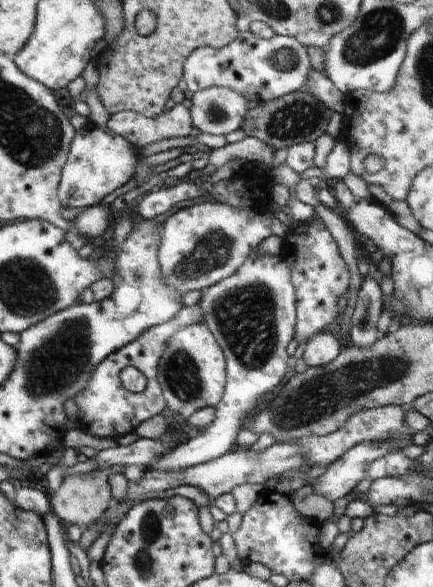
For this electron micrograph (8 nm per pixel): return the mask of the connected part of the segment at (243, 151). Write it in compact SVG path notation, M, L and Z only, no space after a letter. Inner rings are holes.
M245 136L238 142L225 144L222 148L214 149L208 154L207 161L216 165L217 168L232 159L246 159L248 164L255 163L270 167L275 151L277 150L271 149L269 145L265 145L256 137Z

